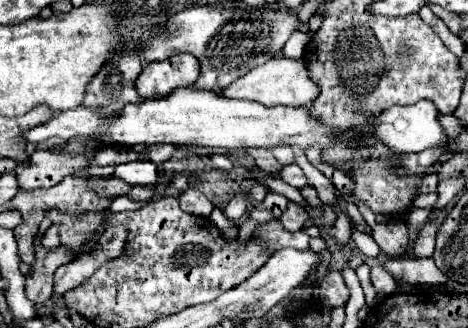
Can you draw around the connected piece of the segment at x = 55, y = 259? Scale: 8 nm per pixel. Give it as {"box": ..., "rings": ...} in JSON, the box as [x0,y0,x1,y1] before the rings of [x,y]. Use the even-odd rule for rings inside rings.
{"box":[27,242,73,306],"rings":[[[35,242],[35,262],[31,276],[27,278],[27,296],[35,304],[43,306],[53,296],[54,273],[61,264],[67,264],[73,260],[71,252],[67,248],[59,246],[55,250],[43,248],[39,242]]]}

